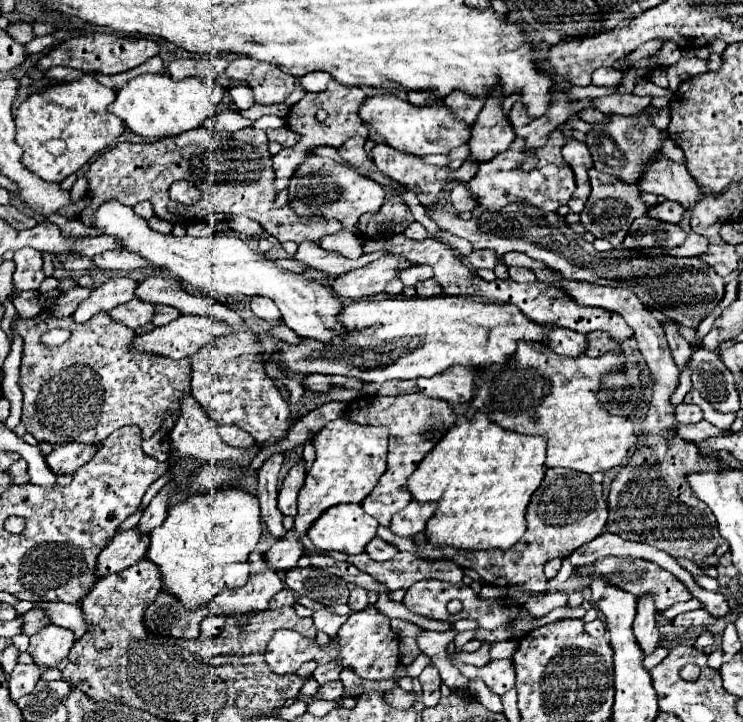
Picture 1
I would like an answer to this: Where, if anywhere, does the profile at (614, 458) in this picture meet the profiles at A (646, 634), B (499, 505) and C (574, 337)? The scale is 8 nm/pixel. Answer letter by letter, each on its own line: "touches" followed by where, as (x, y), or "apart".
A: apart
B: touches (512, 432)
C: touches (564, 355)

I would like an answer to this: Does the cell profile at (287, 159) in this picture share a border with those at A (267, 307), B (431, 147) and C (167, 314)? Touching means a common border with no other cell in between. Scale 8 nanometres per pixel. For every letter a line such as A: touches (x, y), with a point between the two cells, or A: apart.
A: apart
B: touches (361, 117)
C: apart

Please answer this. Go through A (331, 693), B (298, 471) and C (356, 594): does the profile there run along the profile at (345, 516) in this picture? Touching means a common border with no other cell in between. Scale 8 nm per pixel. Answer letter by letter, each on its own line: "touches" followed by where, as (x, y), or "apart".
A: apart
B: apart
C: apart

